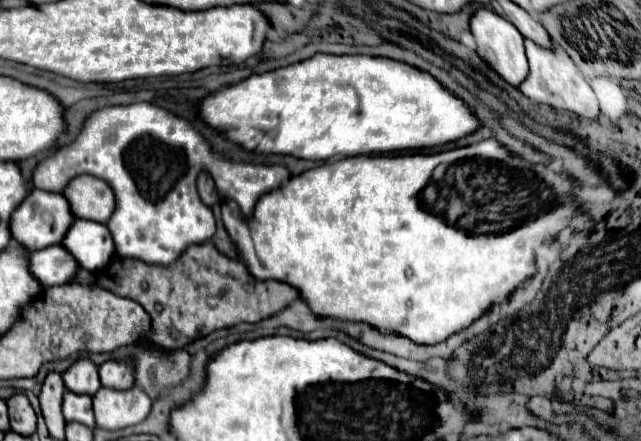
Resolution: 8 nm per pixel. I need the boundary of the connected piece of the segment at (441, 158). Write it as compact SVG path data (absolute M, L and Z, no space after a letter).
M484 139L480 143L442 151L436 155L372 155L372 157L346 157L334 163L324 163L320 167L308 169L302 175L290 177L290 183L284 183L278 191L268 191L258 199L254 207L254 215L242 215L238 203L232 199L224 199L221 204L224 227L234 241L238 255L246 269L256 279L276 279L298 289L300 297L306 301L310 311L316 317L334 317L342 321L358 321L368 323L378 329L382 335L400 335L408 337L414 343L440 343L448 339L458 329L470 325L476 317L480 317L492 303L504 301L520 283L526 281L534 273L534 249L542 245L546 239L554 239L564 229L590 229L594 223L578 213L578 205L570 199L572 181L568 175L552 173L544 165L532 165L522 161L520 157L510 157L510 153L494 139Z

